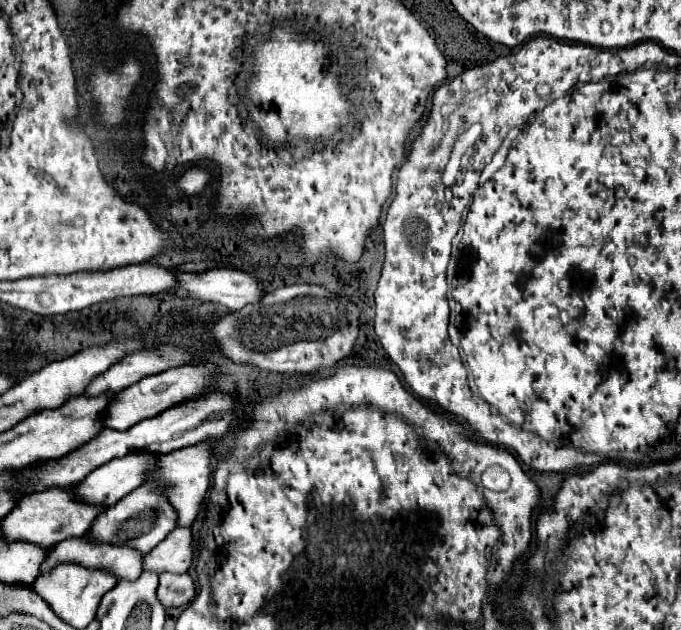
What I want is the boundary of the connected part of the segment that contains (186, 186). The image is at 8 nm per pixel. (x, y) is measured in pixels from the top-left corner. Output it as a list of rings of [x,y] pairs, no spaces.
[[[190,169],[178,179],[180,189],[184,189],[188,195],[200,193],[206,183],[208,183],[208,173],[204,169]]]

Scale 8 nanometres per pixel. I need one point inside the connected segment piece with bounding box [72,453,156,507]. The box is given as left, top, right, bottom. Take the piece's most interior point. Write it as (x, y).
(108, 483)

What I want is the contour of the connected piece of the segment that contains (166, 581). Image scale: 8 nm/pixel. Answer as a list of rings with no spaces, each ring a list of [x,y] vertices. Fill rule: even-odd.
[[[160,573],[160,585],[156,589],[156,595],[164,607],[188,605],[196,595],[194,581],[190,579],[188,573],[184,573],[184,575]]]

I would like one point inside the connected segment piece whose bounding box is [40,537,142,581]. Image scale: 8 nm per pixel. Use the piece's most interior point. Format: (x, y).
(125, 563)

